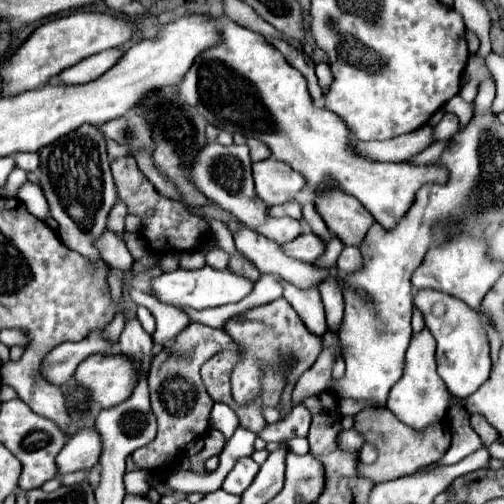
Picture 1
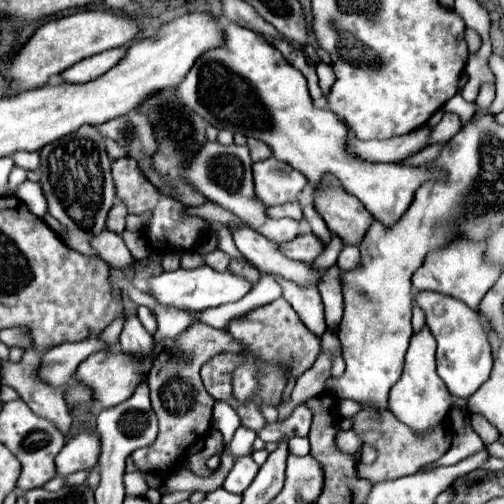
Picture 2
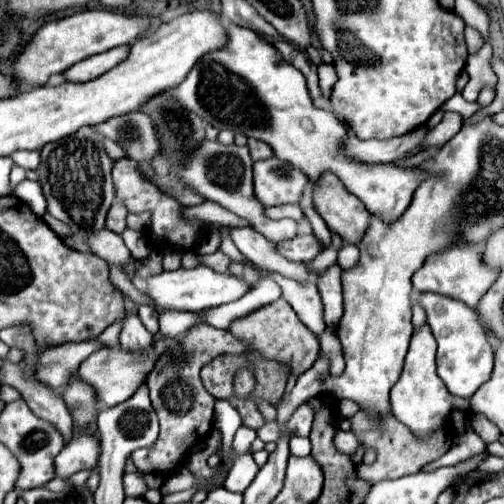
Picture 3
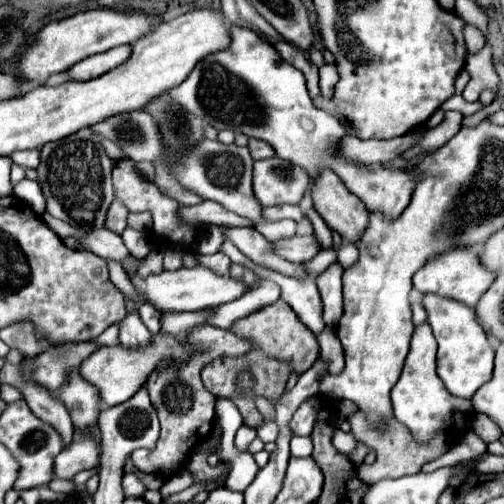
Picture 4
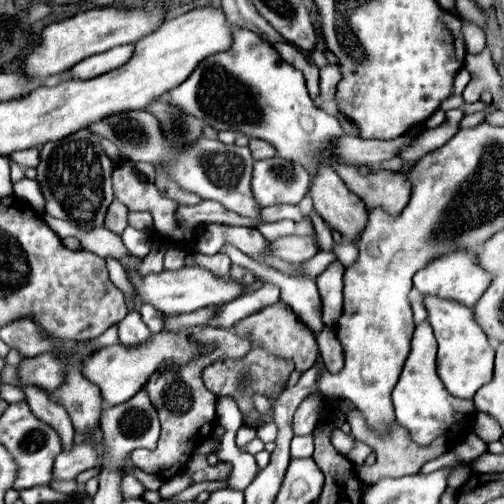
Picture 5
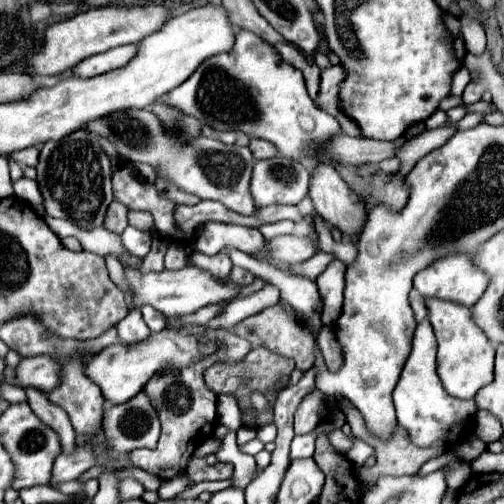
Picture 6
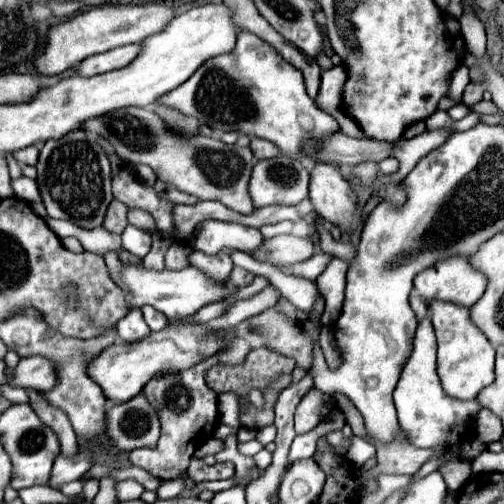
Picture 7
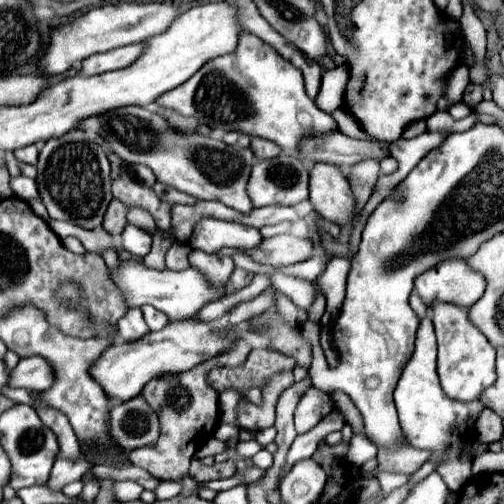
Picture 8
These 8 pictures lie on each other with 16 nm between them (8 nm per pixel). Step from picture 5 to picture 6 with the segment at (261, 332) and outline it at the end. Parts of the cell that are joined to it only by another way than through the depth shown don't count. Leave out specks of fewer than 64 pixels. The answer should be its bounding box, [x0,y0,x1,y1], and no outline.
[238,304,316,368]

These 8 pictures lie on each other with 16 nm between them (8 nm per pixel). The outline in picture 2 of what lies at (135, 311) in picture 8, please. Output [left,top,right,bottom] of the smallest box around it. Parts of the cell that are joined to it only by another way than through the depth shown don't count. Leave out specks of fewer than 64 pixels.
[120,316,154,356]

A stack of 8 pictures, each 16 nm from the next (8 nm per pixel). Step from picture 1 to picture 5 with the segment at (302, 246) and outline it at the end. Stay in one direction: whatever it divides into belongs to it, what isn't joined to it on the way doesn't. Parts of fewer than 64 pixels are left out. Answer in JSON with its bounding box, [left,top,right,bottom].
[270,236,318,264]

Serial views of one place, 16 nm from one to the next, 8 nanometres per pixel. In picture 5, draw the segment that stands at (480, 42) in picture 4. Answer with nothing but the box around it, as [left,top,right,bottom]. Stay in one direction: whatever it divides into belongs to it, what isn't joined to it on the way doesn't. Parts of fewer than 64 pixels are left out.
[462,19,486,54]

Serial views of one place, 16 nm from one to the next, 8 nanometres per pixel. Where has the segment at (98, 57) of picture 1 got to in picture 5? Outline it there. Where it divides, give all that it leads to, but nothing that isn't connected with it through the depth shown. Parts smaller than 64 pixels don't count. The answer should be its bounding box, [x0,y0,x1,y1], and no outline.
[70,44,132,80]

